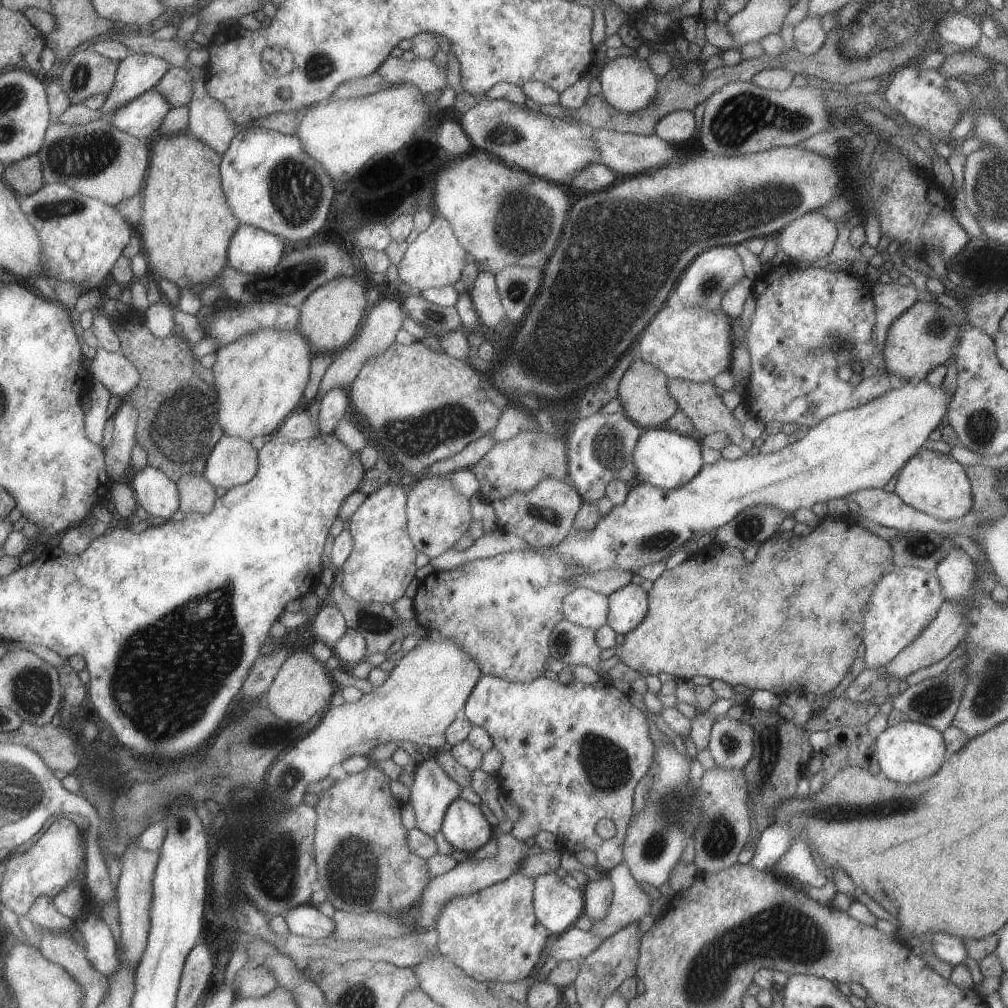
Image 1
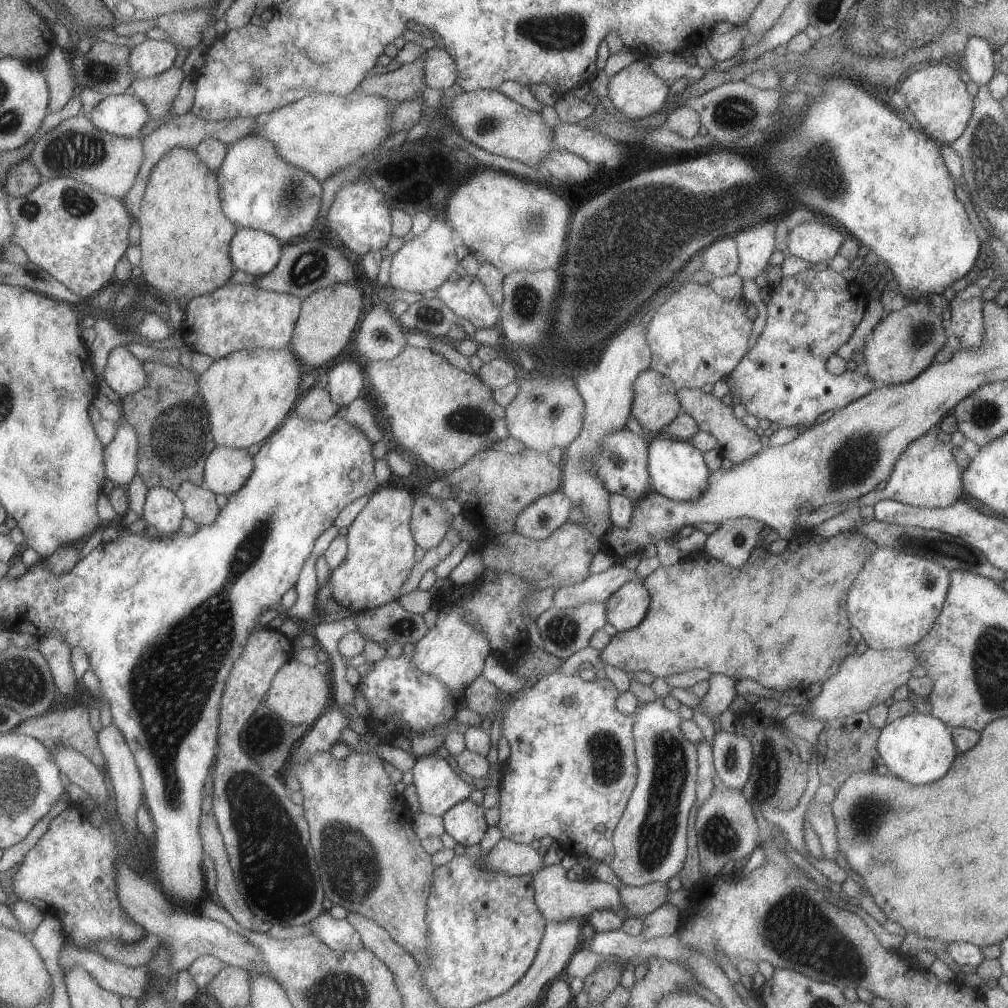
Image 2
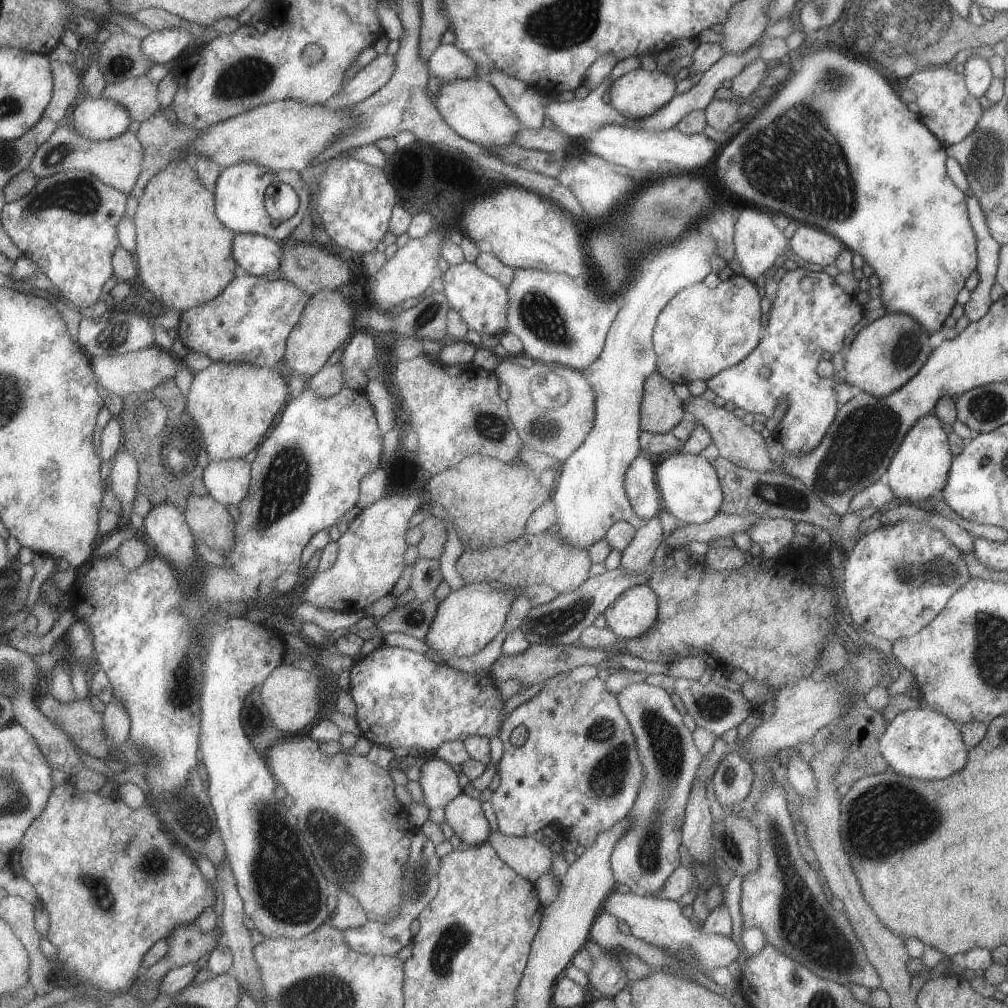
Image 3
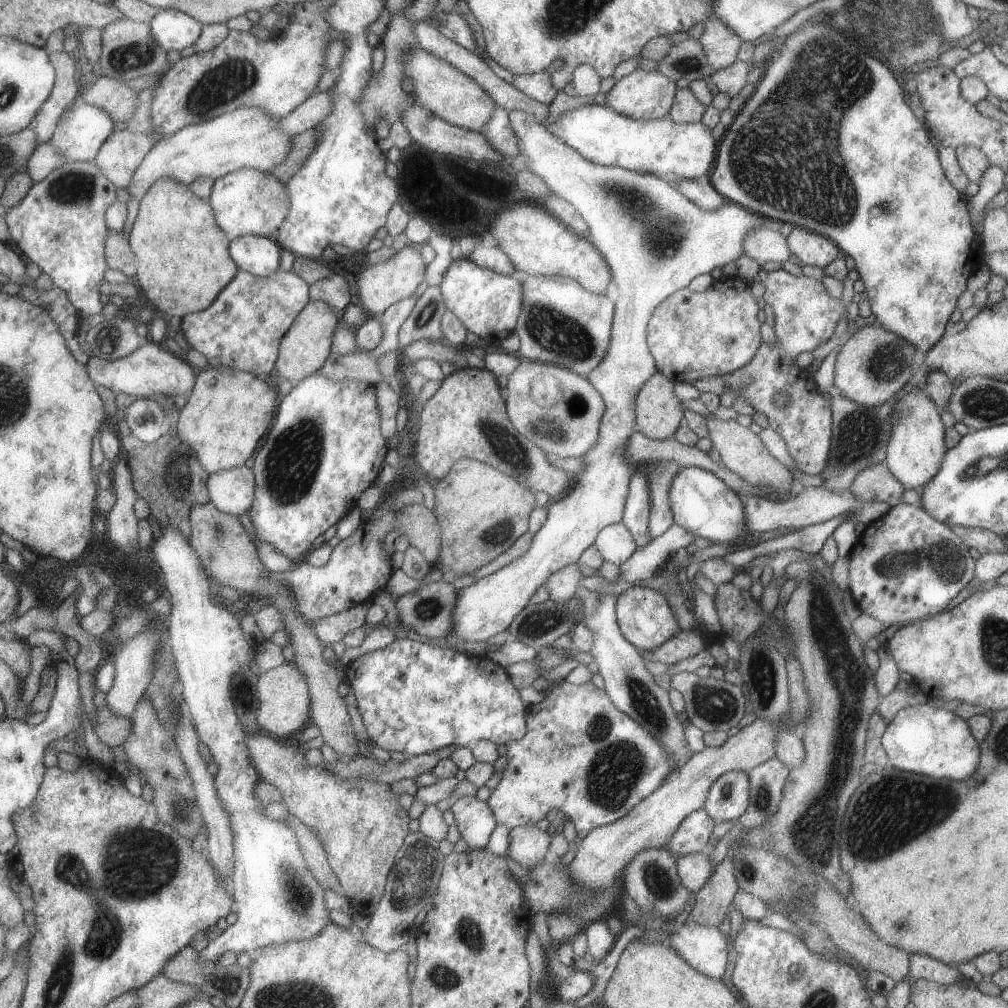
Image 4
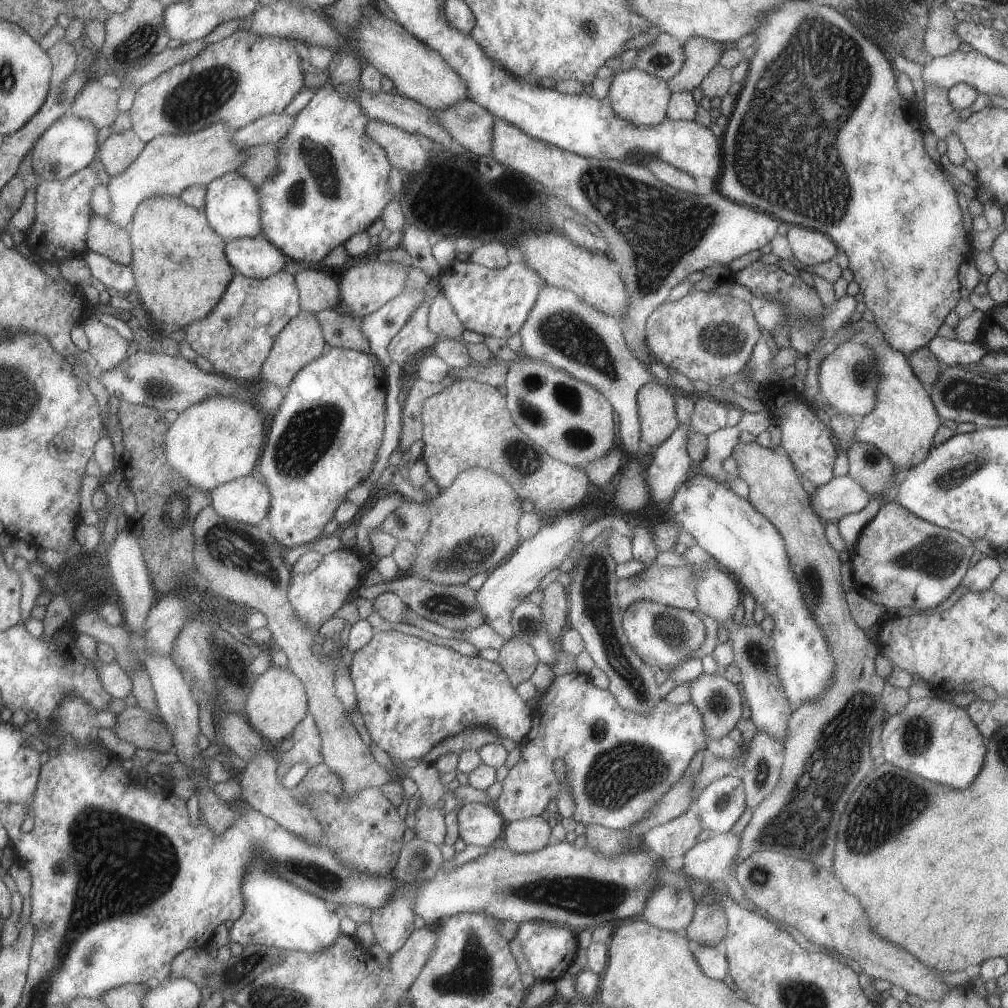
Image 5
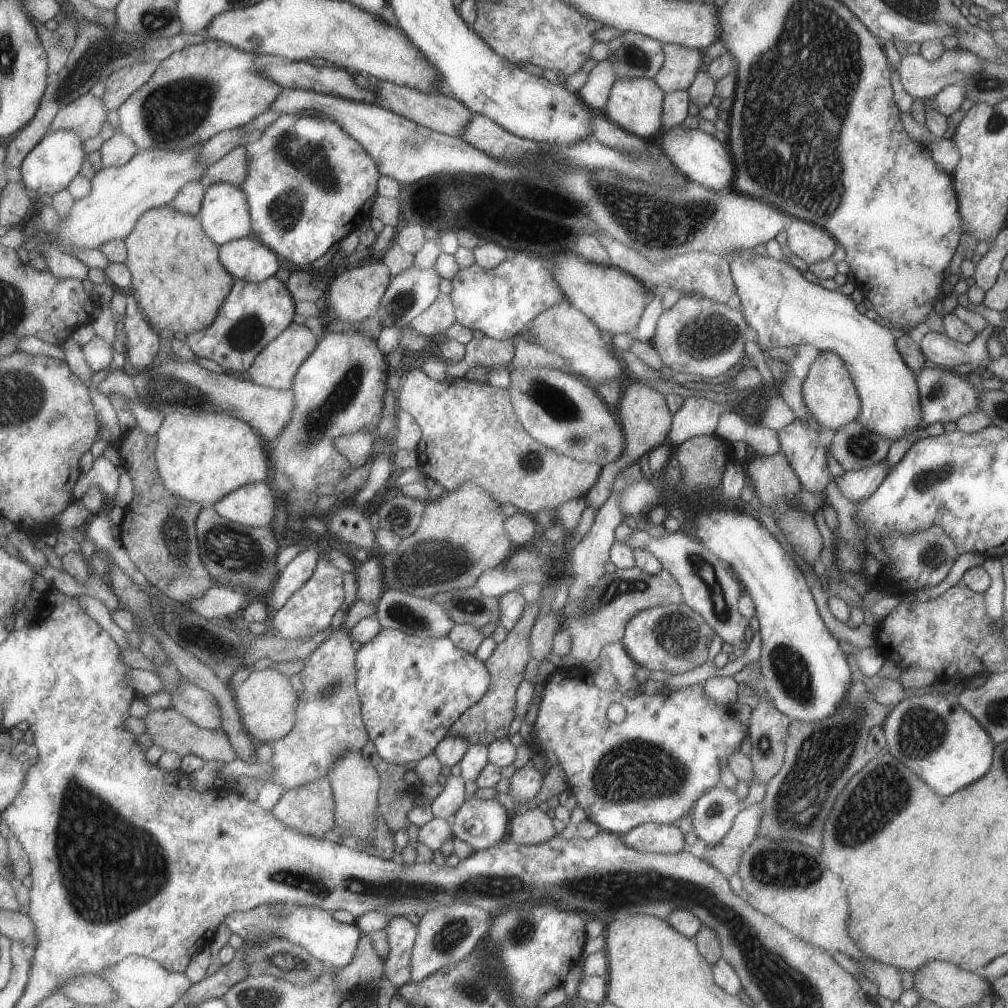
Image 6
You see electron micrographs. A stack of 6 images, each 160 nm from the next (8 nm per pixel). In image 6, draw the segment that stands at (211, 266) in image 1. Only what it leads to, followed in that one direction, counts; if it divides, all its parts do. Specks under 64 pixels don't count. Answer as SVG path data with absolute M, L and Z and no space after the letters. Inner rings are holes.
M169 205L153 207L139 216L131 232L122 241L126 248L125 264L132 276L131 293L145 320L156 332L167 328L173 333L186 335L211 324L234 278L219 262L218 245L203 232L197 216L180 213Z

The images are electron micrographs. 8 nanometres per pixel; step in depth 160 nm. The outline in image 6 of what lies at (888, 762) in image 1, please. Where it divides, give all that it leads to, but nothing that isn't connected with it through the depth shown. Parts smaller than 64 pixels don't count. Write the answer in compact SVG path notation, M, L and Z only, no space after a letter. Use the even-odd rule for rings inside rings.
M908 693L905 699L887 713L881 727L889 754L895 754L899 762L903 762L913 774L917 774L941 796L949 796L971 782L975 782L991 766L993 746L995 746L991 737L969 712L948 696L944 697L935 693L915 696Z

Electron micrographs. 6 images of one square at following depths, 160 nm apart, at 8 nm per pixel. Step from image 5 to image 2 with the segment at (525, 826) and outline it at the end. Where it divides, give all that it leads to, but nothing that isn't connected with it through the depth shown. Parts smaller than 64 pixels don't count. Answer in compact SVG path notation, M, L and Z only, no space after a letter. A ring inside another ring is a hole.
M501 838L483 858L483 864L493 872L505 872L509 875L532 875L543 867L543 851Z

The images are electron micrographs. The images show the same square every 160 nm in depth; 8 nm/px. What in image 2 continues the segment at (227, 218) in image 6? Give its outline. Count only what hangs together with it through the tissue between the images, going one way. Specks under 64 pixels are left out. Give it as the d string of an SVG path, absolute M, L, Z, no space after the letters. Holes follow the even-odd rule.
M247 135L227 145L223 162L215 172L218 195L223 214L239 227L250 228L273 235L280 242L307 234L317 222L321 206L321 182L302 168L286 163L270 140L259 135Z

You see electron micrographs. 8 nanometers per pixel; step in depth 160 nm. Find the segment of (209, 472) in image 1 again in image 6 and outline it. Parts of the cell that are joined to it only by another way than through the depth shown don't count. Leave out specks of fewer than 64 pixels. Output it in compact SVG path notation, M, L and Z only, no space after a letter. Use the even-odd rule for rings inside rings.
M267 480L246 484L216 500L211 508L221 517L248 527L267 527L276 511Z

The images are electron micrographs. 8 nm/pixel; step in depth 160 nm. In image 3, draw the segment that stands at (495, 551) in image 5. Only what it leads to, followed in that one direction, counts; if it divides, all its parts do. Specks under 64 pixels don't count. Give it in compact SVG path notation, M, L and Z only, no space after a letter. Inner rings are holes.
M479 454L468 455L459 464L433 475L427 482L427 494L451 518L465 550L485 550L521 538L531 512L552 496L524 463L505 464Z

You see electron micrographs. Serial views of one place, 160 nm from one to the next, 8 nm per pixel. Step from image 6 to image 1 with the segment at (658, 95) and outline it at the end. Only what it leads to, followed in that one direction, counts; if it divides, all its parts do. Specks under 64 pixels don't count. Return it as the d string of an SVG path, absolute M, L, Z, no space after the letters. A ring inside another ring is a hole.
M617 56L613 60L605 60L605 64L602 65L599 76L595 78L601 86L599 95L603 96L612 108L625 113L637 112L657 96L658 77L653 74L646 60L636 56Z

